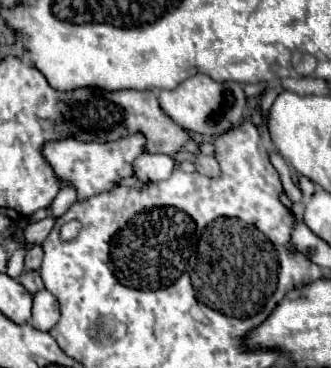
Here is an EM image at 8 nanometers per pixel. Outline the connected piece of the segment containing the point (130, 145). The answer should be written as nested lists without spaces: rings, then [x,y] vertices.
[[[137,133],[113,143],[81,143],[77,139],[63,139],[55,143],[47,143],[43,147],[43,155],[53,165],[55,173],[65,183],[77,189],[79,201],[83,201],[97,193],[111,191],[117,185],[117,181],[125,177],[133,177],[133,161],[137,155],[143,153],[143,147],[145,147],[145,137]]]

